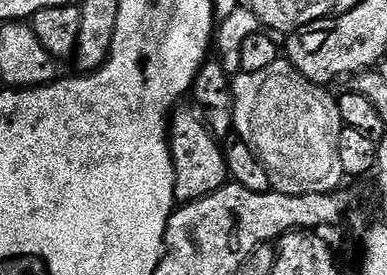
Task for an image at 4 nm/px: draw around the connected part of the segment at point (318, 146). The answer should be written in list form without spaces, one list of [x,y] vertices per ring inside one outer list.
[[[278,60],[272,62],[267,68],[263,68],[261,72],[247,73],[240,71],[234,75],[231,85],[233,87],[233,127],[236,137],[241,139],[260,160],[267,172],[269,185],[276,194],[283,195],[303,195],[303,194],[331,194],[338,189],[337,186],[341,181],[346,181],[347,175],[343,172],[343,164],[339,161],[339,136],[343,129],[341,121],[341,107],[338,99],[333,99],[326,87],[317,86],[311,80],[307,80],[304,76],[290,64],[288,60]]]

